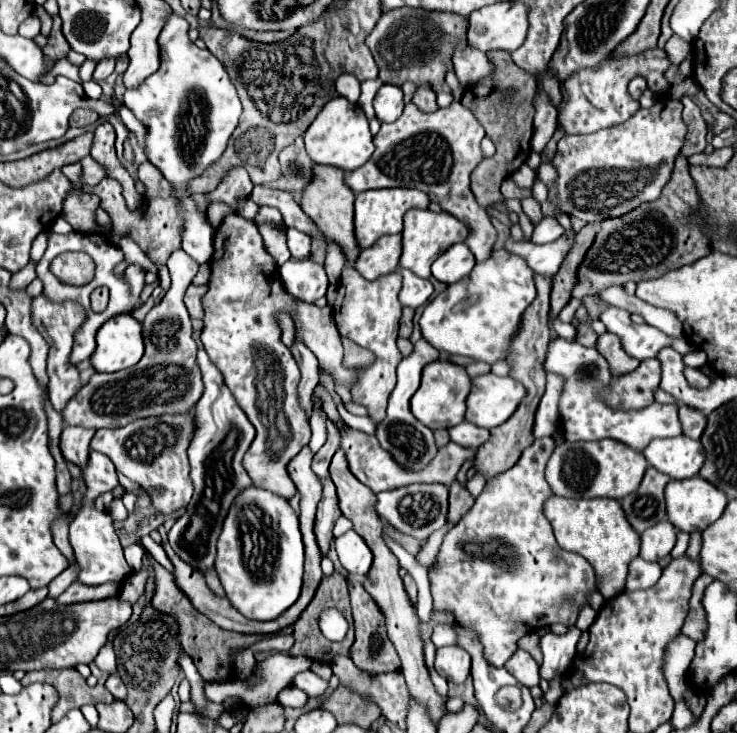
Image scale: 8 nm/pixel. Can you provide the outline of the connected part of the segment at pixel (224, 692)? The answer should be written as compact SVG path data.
M275 653L275 655L269 655L265 661L259 661L259 663L255 665L253 679L247 679L247 681L225 681L225 683L205 683L205 695L207 695L213 703L223 703L227 697L239 697L239 699L243 699L243 703L245 703L247 707L257 709L257 707L261 707L261 705L275 703L277 693L279 693L287 683L291 683L297 673L307 671L309 667L311 667L311 659Z

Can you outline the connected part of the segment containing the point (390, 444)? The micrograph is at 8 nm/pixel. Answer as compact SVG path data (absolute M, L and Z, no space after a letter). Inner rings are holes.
M419 339L415 343L415 349L409 357L405 357L399 367L397 367L397 387L393 389L391 397L389 397L389 407L387 407L387 419L377 425L377 439L379 439L379 445L389 451L397 463L401 463L403 467L407 469L413 469L413 471L419 471L423 469L425 465L429 465L429 461L435 457L437 453L437 447L435 447L435 441L433 441L433 431L427 429L423 423L419 423L411 409L409 409L409 401L413 397L413 393L419 389L419 381L421 381L421 371L427 363L431 361L437 361L441 357L441 353L431 347L425 339Z

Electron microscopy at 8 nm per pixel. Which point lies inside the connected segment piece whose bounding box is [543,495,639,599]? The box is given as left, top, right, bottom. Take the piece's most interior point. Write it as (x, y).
(597, 529)

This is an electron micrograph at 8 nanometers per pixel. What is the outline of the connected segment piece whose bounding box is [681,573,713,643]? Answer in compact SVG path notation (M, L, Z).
M701 575L697 581L695 581L695 587L693 587L693 597L689 601L689 612L685 619L685 625L681 629L683 635L691 637L693 641L701 641L703 635L705 635L705 609L701 605L701 599L703 599L703 591L705 587L713 581L711 575Z

